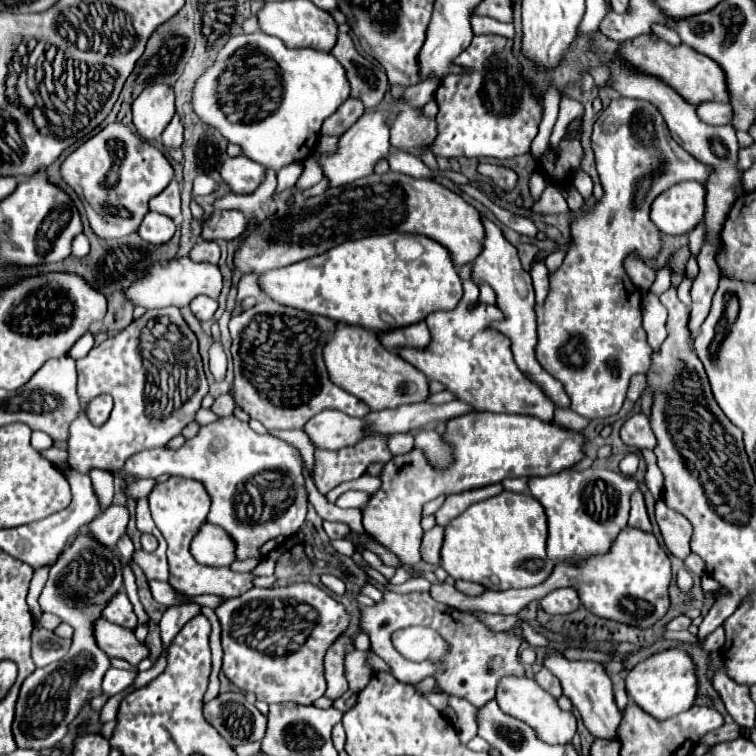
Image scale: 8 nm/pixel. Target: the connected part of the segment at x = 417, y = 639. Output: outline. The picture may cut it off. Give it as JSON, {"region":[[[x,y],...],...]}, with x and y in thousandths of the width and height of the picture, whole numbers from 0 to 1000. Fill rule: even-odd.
{"region":[[[536,829],[522,835],[520,853],[541,874],[570,872],[575,877],[583,877],[589,872],[589,864],[594,864],[591,848],[565,829]]]}

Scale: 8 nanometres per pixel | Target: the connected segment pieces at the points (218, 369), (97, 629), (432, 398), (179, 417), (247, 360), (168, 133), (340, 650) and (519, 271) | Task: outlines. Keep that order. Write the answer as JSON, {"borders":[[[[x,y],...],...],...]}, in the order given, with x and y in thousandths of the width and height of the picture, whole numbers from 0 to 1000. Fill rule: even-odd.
{"borders":[[[[287,425],[279,433],[282,456],[276,463],[276,488],[286,504],[294,504],[300,492],[300,472],[291,451],[291,435]]],[[[136,816],[123,824],[123,840],[128,848],[128,856],[142,864],[144,869],[160,869],[168,872],[176,882],[184,880],[187,872],[197,866],[194,856],[184,851],[173,832],[165,832],[160,827],[149,827],[139,821]]],[[[573,504],[567,508],[570,522],[567,524],[567,528],[565,528],[565,533],[586,534],[595,532],[603,526],[597,519],[590,515],[586,515],[586,517],[578,517],[578,520],[573,520],[573,517],[570,517],[570,507],[573,507]]],[[[194,411],[187,422],[176,425],[168,435],[155,440],[152,446],[144,446],[134,456],[123,459],[110,475],[102,478],[102,493],[104,493],[104,525],[107,530],[120,530],[131,520],[144,520],[152,528],[152,538],[147,546],[147,554],[136,565],[118,562],[115,554],[102,552],[94,562],[94,578],[91,578],[91,618],[102,620],[104,626],[118,626],[120,620],[136,620],[144,626],[157,623],[165,610],[179,602],[184,594],[202,594],[216,591],[226,578],[237,575],[242,565],[247,565],[258,546],[266,538],[266,528],[274,522],[274,501],[269,493],[269,480],[261,467],[261,448],[255,438],[245,435],[242,443],[247,443],[250,467],[258,478],[261,488],[261,504],[255,520],[247,520],[250,512],[237,509],[208,509],[208,501],[200,499],[200,493],[192,488],[192,478],[184,470],[184,443],[187,430],[194,427],[194,422],[202,422],[208,411]],[[242,517],[242,520],[239,520]]],[[[351,396],[306,419],[306,470],[311,483],[311,530],[353,567],[401,567],[427,541],[451,541],[467,549],[467,538],[485,538],[478,528],[446,512],[430,488],[427,459],[443,438],[443,427],[366,398]]],[[[231,149],[226,163],[216,173],[216,189],[218,189],[221,197],[239,194],[239,189],[242,189],[242,165],[239,165],[239,157],[237,157],[234,149]]],[[[448,843],[430,866],[430,898],[433,898],[430,922],[438,927],[448,925],[462,911],[454,882],[454,869],[459,858],[467,858],[467,848],[462,843]]],[[[636,282],[636,292],[642,300],[642,316],[639,316],[639,329],[628,343],[626,351],[626,372],[642,372],[647,374],[655,388],[657,388],[657,406],[665,411],[667,422],[652,426],[652,435],[668,440],[676,448],[676,464],[681,470],[681,480],[687,483],[687,488],[700,496],[702,504],[708,504],[718,520],[739,538],[753,538],[753,522],[747,520],[745,509],[731,501],[708,475],[708,456],[710,456],[710,435],[708,435],[708,393],[705,393],[705,377],[702,377],[702,364],[697,358],[692,358],[689,348],[687,348],[687,337],[684,329],[665,313],[663,303],[647,292],[639,282]]]]}

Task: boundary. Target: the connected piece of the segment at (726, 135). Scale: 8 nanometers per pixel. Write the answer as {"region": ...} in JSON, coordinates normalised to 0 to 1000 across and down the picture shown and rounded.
{"region":[[[813,83],[808,89],[808,97],[811,97],[811,118],[813,120],[819,120],[824,128],[861,134],[874,147],[874,152],[880,155],[880,163],[882,163],[888,179],[890,181],[896,179],[901,184],[901,194],[906,200],[911,200],[922,213],[943,221],[943,231],[940,231],[943,239],[933,239],[933,253],[935,253],[935,261],[933,261],[933,271],[935,271],[935,276],[933,276],[933,316],[946,324],[946,337],[954,335],[956,319],[954,319],[951,308],[956,303],[959,287],[964,284],[964,279],[970,274],[970,266],[975,263],[975,247],[980,242],[978,226],[972,221],[975,218],[975,202],[978,202],[972,171],[967,165],[940,168],[940,165],[930,163],[922,155],[917,139],[911,139],[909,134],[901,134],[901,128],[885,112],[874,110],[866,102],[858,102],[853,97],[843,97],[835,89],[827,89],[824,83]]]}

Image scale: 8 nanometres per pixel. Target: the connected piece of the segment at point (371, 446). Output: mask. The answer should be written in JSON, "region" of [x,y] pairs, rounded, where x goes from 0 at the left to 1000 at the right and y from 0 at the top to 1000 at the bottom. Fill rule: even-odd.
{"region":[[[493,573],[493,575],[483,575],[478,583],[472,583],[472,589],[454,591],[446,597],[417,594],[414,636],[419,647],[427,655],[433,655],[448,639],[478,631],[491,612],[517,610],[512,583],[515,575]]]}

